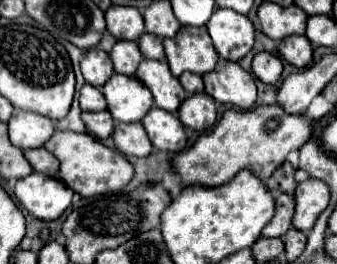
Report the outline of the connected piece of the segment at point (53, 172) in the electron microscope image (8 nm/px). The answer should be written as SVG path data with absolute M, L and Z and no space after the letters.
M35 148L35 150L25 150L23 152L25 158L29 160L29 164L33 166L35 172L41 172L49 178L57 178L59 172L59 160L45 148Z

